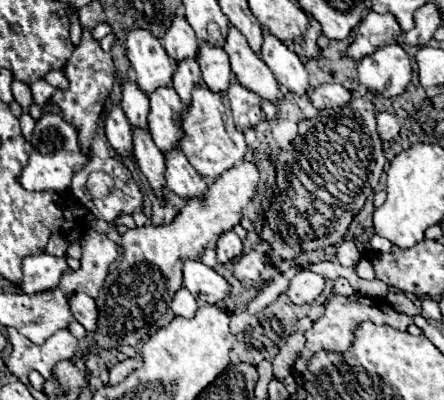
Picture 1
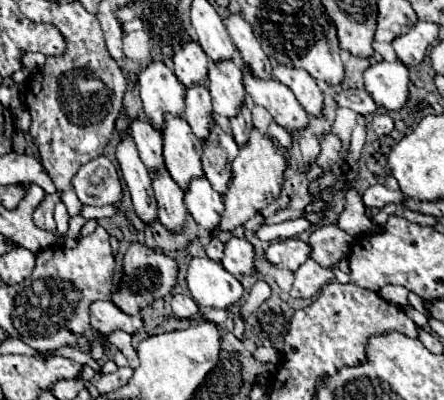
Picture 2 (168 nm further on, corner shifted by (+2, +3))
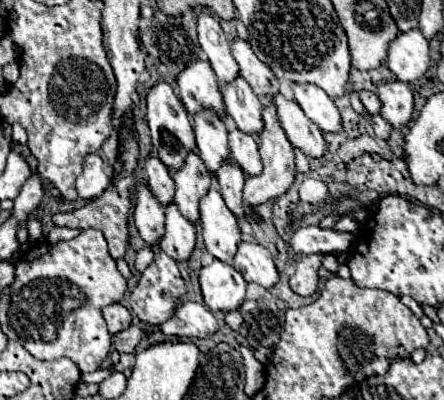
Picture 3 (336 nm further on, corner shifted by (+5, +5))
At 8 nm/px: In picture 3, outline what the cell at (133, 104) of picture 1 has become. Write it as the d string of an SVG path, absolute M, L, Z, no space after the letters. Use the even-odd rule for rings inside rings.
M155 153L149 155L149 159L145 163L145 173L147 173L149 189L155 195L155 199L159 201L159 205L161 207L169 205L175 195L175 181L171 179L167 167L163 167L163 163L159 163L159 157Z

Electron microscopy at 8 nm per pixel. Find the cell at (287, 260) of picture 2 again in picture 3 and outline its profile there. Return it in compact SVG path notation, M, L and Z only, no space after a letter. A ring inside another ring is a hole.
M301 227L291 237L291 247L301 255L311 253L333 253L333 251L351 251L353 235L337 229L323 227Z

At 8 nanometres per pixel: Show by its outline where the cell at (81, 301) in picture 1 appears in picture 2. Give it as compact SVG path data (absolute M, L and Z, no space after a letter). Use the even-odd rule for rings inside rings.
M94 301L90 305L90 325L98 331L104 331L104 333L110 333L114 329L122 329L122 331L134 335L144 323L140 317L130 317L130 315L122 313L110 301Z

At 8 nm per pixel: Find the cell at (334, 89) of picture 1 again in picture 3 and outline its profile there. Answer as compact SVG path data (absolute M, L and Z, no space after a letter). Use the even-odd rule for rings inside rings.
M363 89L361 91L361 101L363 101L363 105L365 105L365 109L367 109L369 115L375 115L375 113L381 111L381 99L379 99L377 93Z

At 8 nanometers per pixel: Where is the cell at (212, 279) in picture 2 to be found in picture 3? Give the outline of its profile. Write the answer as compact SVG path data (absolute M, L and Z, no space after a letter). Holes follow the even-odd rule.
M219 259L199 271L199 283L211 311L235 311L245 299L245 279L239 271Z

